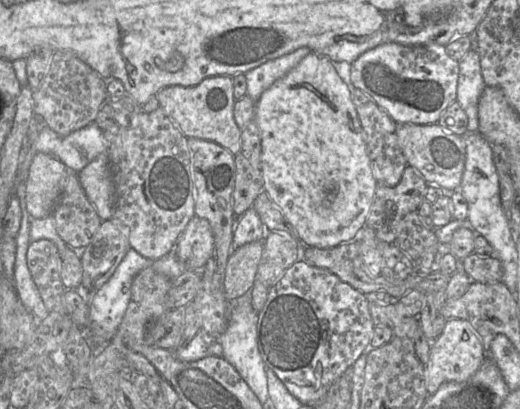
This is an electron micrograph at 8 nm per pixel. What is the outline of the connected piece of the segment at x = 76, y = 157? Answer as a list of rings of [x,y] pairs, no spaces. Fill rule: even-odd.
[[[92,122],[88,126],[76,130],[67,136],[60,136],[55,131],[53,131],[49,126],[45,126],[39,133],[37,140],[28,145],[28,137],[23,140],[23,146],[19,155],[19,170],[18,178],[25,182],[26,191],[26,181],[28,176],[28,171],[32,162],[34,155],[38,152],[54,155],[58,158],[70,171],[79,173],[85,166],[87,166],[93,159],[95,159],[100,154],[108,152],[105,138],[103,136],[103,131]]]

